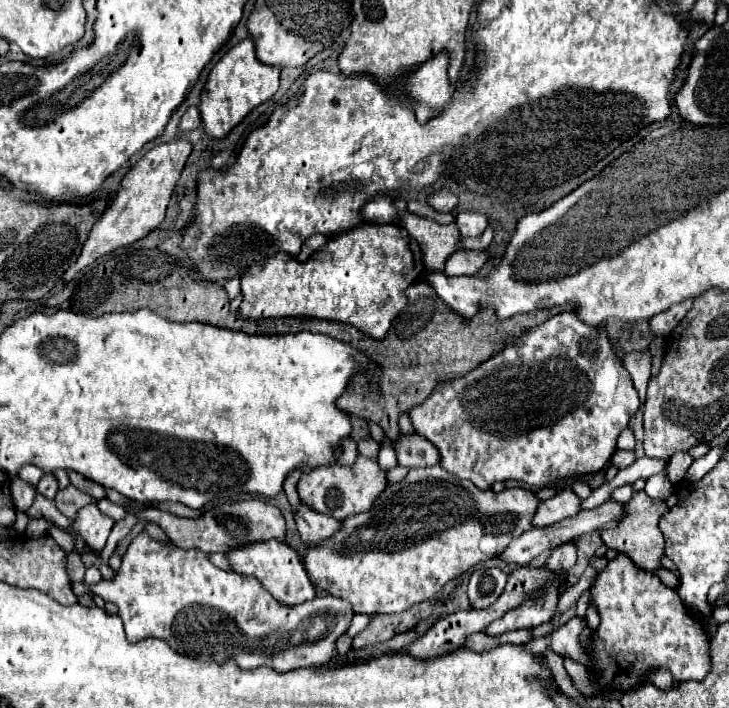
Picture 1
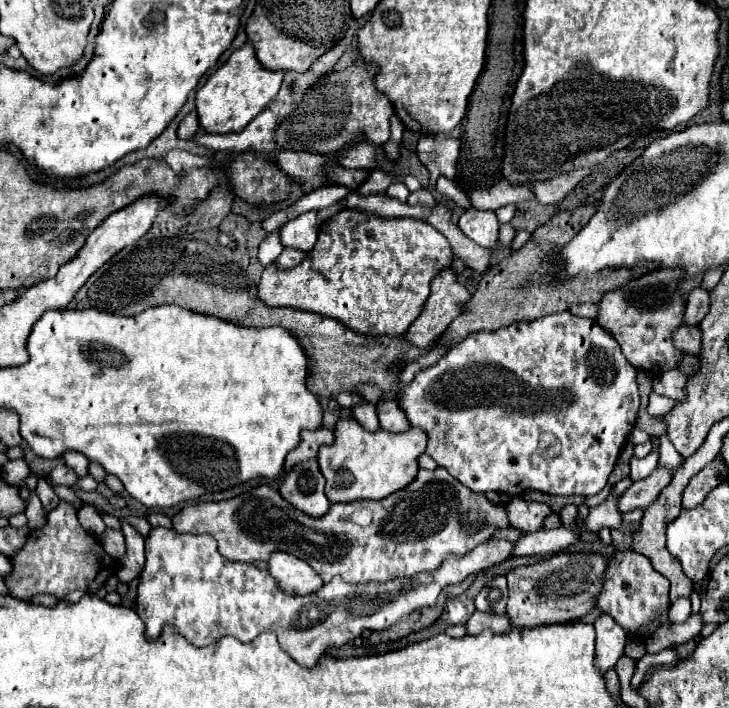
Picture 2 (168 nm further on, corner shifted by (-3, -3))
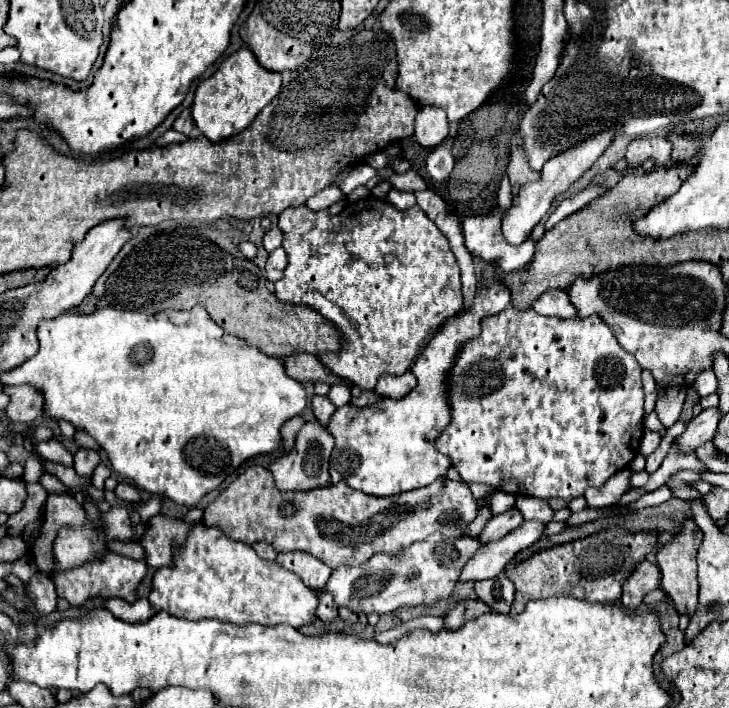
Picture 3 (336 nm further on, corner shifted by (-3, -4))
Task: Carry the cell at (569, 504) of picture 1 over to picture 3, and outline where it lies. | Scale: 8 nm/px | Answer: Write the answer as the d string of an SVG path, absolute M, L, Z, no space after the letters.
M512 506L512 508L506 510L504 514L494 516L494 518L486 524L486 528L482 530L482 534L480 534L478 538L484 540L484 544L486 544L486 542L494 542L494 540L502 538L504 534L516 530L522 522L524 522L524 518L522 518L520 510L518 510L516 506Z

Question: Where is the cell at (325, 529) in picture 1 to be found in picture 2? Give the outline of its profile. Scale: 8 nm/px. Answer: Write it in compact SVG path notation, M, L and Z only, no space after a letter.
M318 455L290 469L280 485L282 497L296 509L308 513L310 517L322 517L330 501L324 493L324 475L318 467Z

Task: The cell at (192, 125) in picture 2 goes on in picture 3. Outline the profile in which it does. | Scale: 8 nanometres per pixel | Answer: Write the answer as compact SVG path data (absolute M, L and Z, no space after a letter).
M184 108L182 112L180 112L180 116L176 118L176 122L174 122L174 126L172 126L176 132L180 132L180 134L186 134L186 136L192 136L192 134L196 134L196 124L194 124L194 120L192 120L192 114L190 114L190 110L188 108Z

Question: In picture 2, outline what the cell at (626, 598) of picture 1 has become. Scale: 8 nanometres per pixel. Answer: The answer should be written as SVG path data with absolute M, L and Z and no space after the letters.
M618 551L604 577L606 581L602 593L598 595L598 609L608 613L626 633L638 633L642 625L656 617L660 617L660 625L670 625L666 615L670 607L670 583L652 567L652 563L644 555L636 551Z

